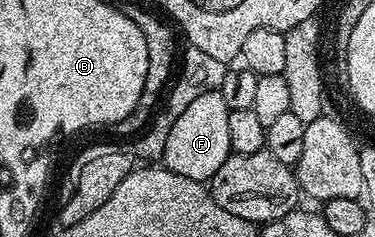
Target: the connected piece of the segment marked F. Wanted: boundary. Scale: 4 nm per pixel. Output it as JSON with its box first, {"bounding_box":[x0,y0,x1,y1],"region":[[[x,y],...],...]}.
{"bounding_box":[163,91,232,182],"region":[[[219,91],[202,94],[202,98],[194,98],[186,111],[178,117],[178,122],[170,126],[170,138],[166,138],[163,167],[174,174],[182,174],[182,178],[190,178],[201,182],[211,181],[213,174],[226,162],[232,152],[230,146],[229,108]]]}

